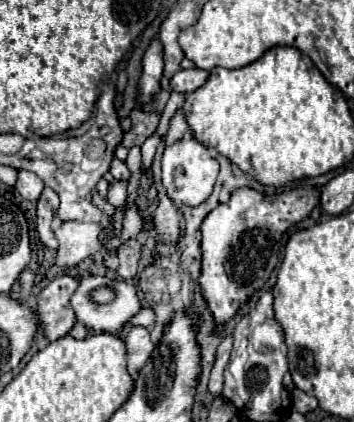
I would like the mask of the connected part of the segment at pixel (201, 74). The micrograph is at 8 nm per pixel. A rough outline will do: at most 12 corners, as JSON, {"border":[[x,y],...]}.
{"border":[[204,69],[178,71],[170,89],[192,93],[208,79]]}

